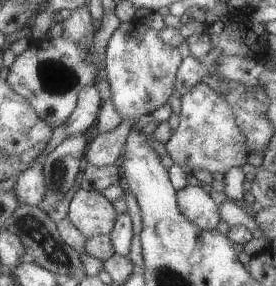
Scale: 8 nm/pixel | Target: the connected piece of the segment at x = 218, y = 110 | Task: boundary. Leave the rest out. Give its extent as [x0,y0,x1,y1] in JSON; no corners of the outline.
[165,82,249,174]

